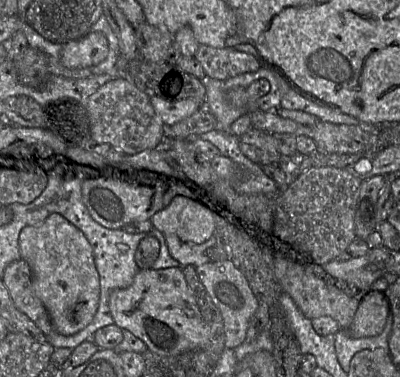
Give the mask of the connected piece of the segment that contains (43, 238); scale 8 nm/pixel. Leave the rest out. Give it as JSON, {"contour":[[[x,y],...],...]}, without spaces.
{"contour":[[[52,214],[42,223],[24,228],[19,235],[18,246],[20,257],[30,267],[33,291],[48,314],[52,331],[69,336],[85,328],[97,311],[100,286],[92,247],[84,234],[61,215]]]}

